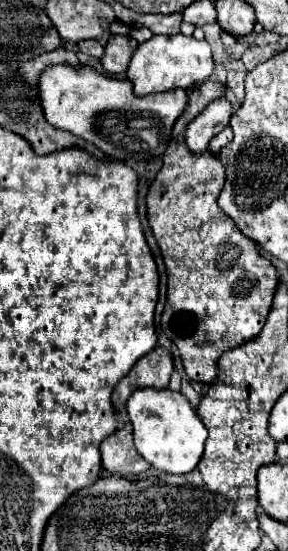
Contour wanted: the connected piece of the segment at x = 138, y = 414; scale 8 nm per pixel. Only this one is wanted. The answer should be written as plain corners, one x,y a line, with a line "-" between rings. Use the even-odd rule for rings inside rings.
155,387
137,389
127,401
127,413
133,425
135,447
155,469
185,475
197,467
207,441
207,429
183,393

